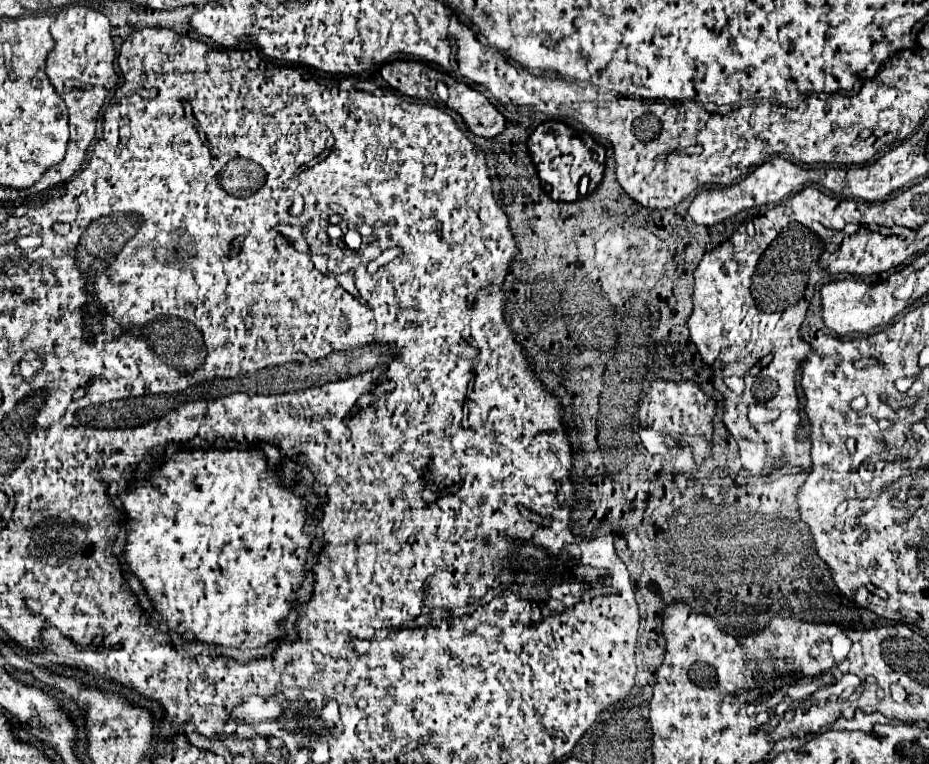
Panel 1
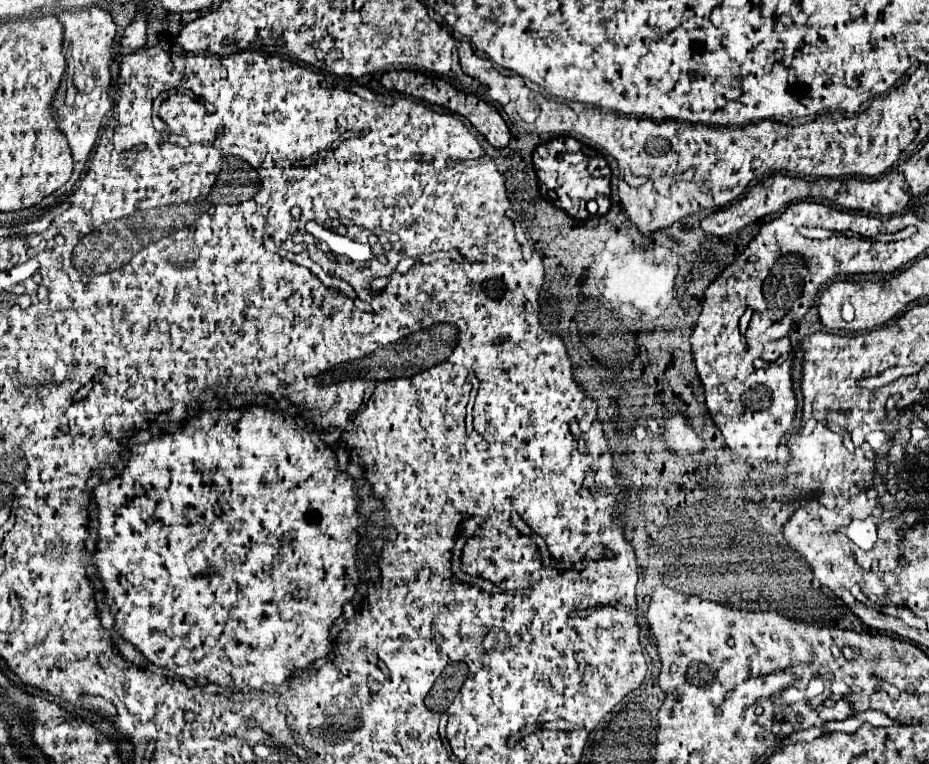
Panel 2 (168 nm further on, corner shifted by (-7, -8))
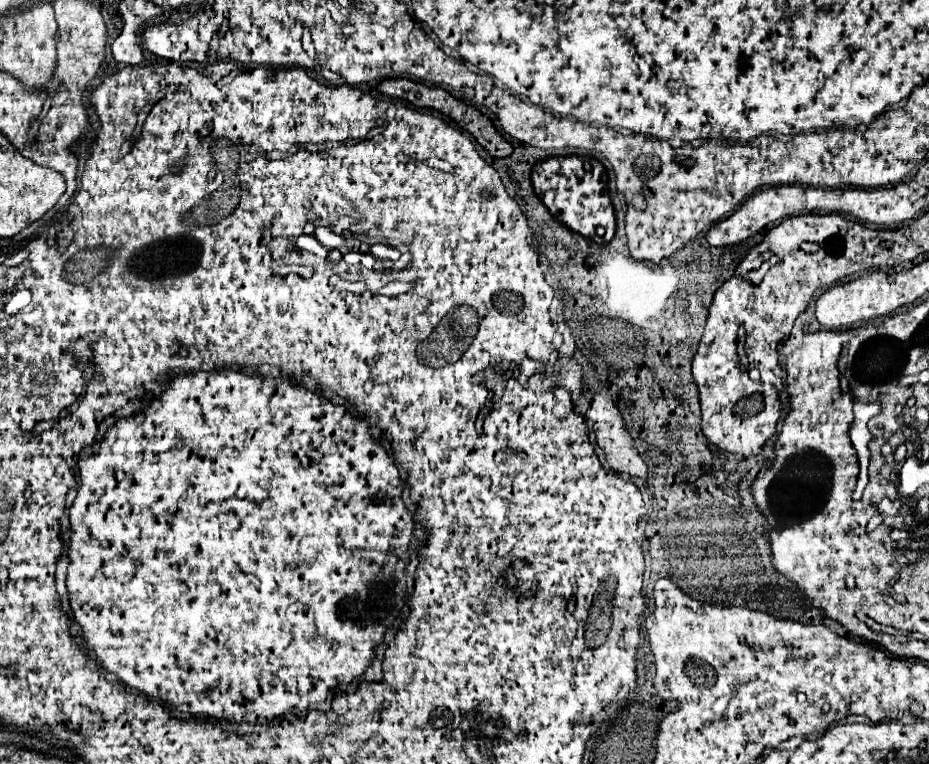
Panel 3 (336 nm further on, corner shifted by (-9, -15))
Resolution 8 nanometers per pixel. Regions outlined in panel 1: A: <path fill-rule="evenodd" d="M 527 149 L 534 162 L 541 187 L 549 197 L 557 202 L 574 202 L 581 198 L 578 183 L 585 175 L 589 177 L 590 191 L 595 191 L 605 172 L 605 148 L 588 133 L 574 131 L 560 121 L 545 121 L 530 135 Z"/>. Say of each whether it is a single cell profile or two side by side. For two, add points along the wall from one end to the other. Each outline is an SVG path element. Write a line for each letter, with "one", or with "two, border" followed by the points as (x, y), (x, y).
A: one

